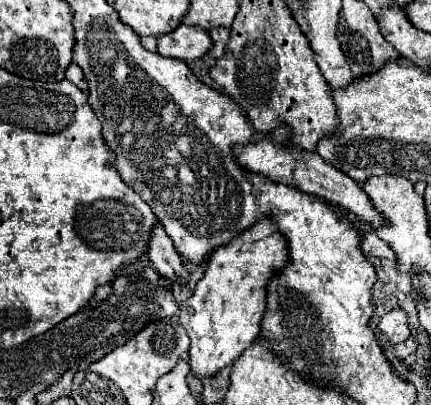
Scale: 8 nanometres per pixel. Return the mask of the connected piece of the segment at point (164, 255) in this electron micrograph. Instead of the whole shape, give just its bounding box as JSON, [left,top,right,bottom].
[148,223,190,285]

